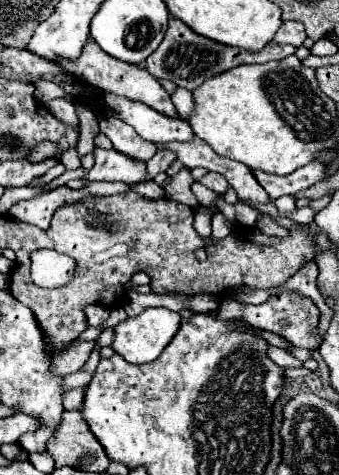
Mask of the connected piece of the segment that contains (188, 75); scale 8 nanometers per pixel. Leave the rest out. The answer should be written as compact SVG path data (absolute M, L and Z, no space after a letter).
M170 19L168 31L166 31L166 39L146 59L146 69L156 79L170 79L178 87L194 91L206 79L216 77L218 73L230 71L232 67L238 67L238 65L244 65L244 63L266 63L270 59L284 59L284 57L292 55L294 51L296 51L296 47L292 47L292 45L274 45L274 43L268 43L262 51L250 53L250 51L244 51L244 49L238 49L238 47L222 45L218 41L210 41L208 37L202 37L202 35L194 33L186 23L182 23L178 19Z

